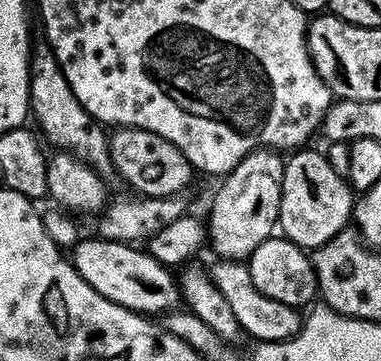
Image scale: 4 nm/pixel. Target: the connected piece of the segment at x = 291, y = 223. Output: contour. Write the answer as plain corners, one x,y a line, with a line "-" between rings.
295,150
289,156
291,159
285,160
278,227
281,234
296,246
313,249
336,237
336,233
343,231
351,222
356,195
344,176
332,169
321,150
306,150

